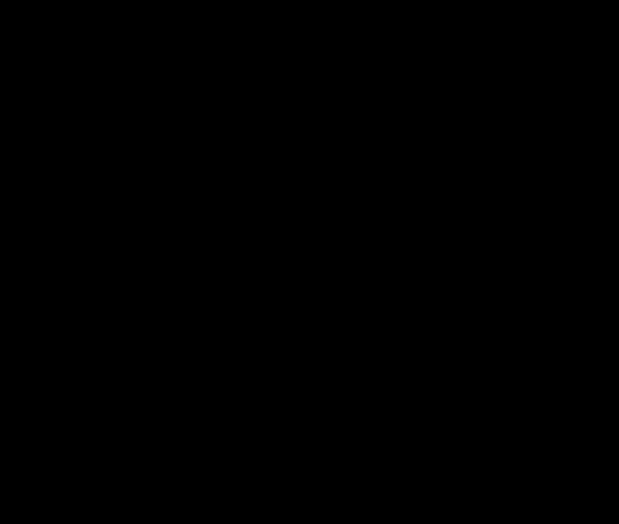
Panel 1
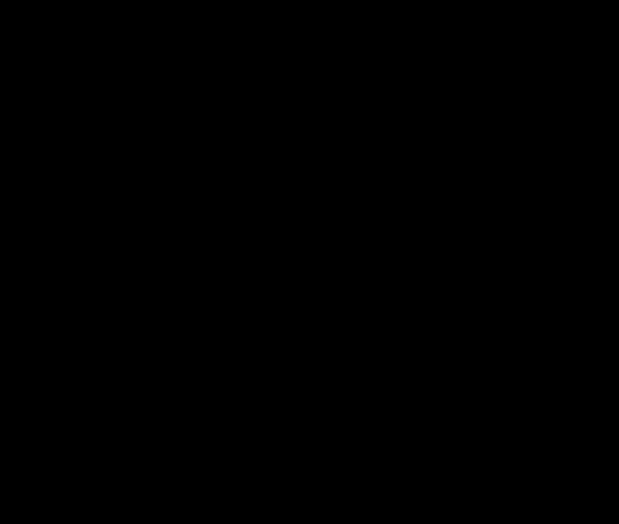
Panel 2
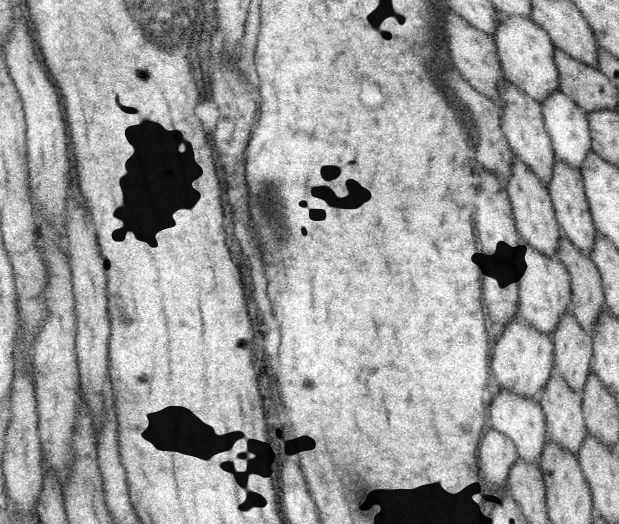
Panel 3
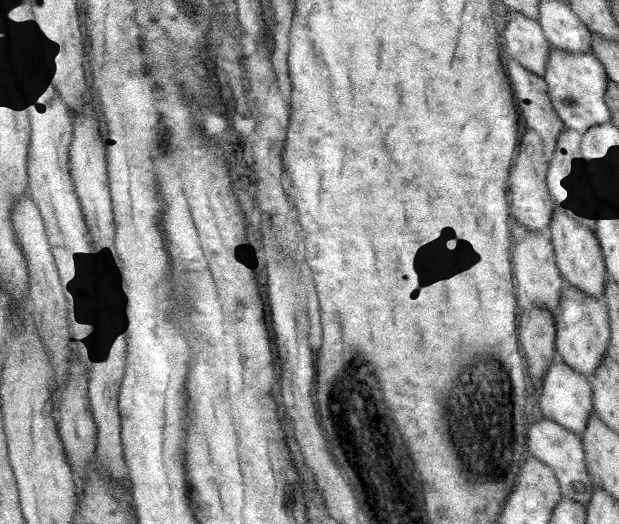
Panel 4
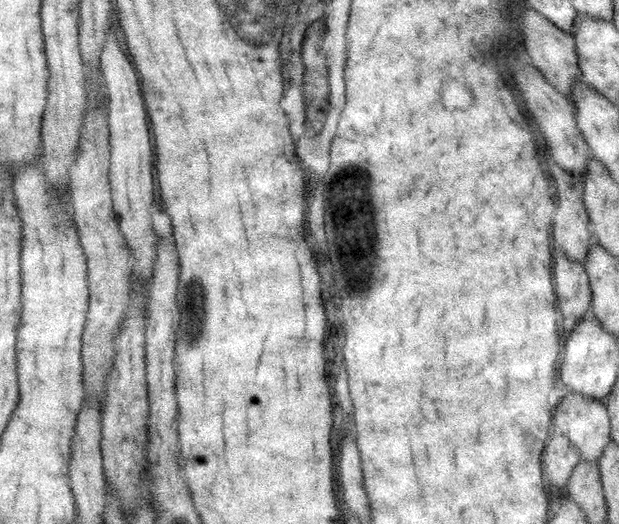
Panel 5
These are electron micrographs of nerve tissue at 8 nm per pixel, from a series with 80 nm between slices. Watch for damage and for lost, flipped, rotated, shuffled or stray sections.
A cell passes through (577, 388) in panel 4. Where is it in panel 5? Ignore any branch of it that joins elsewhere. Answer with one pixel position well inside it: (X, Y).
(592, 362)

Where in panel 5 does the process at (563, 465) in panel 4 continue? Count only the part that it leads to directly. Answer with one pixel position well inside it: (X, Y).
(584, 421)

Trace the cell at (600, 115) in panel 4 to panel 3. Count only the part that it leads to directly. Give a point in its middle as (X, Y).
(525, 53)

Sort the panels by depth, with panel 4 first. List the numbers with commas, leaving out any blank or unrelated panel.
4, 3, 5

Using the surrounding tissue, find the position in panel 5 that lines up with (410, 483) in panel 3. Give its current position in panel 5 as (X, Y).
(471, 488)

